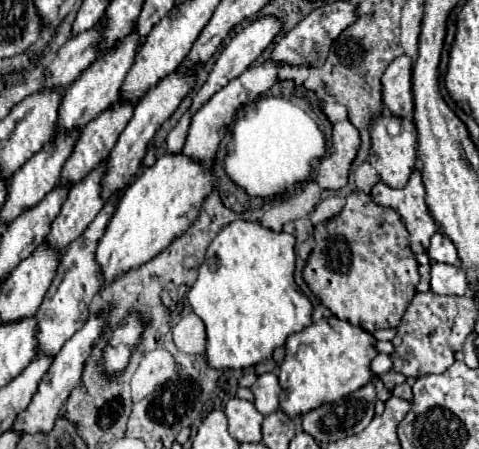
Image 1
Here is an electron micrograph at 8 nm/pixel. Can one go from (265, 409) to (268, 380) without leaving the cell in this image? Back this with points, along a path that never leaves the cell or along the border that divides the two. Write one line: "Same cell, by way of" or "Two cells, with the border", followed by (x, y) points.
Same cell, by way of (270, 395)

